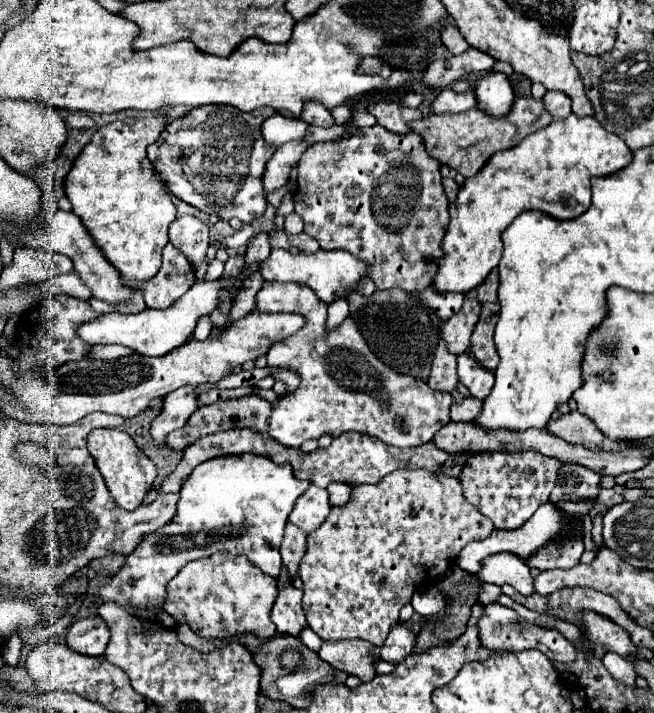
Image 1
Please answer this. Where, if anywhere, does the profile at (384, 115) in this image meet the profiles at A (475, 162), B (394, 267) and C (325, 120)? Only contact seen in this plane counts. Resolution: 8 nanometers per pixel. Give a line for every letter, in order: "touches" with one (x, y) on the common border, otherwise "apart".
A: touches (412, 122)
B: touches (391, 131)
C: apart

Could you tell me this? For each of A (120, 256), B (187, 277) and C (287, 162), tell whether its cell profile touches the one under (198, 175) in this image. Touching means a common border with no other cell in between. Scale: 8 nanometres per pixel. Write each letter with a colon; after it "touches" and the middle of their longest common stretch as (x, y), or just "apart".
A: touches (151, 164)
B: apart
C: touches (263, 174)

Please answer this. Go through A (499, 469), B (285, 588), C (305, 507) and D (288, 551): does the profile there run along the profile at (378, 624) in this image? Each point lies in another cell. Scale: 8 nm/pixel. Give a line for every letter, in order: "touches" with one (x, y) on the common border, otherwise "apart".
A: touches (473, 504)
B: touches (303, 608)
C: touches (322, 523)
D: touches (304, 555)

